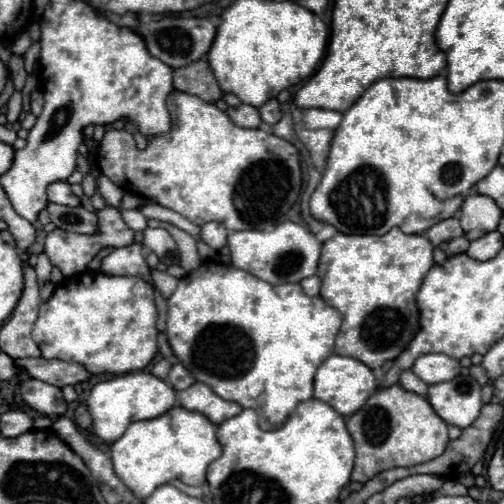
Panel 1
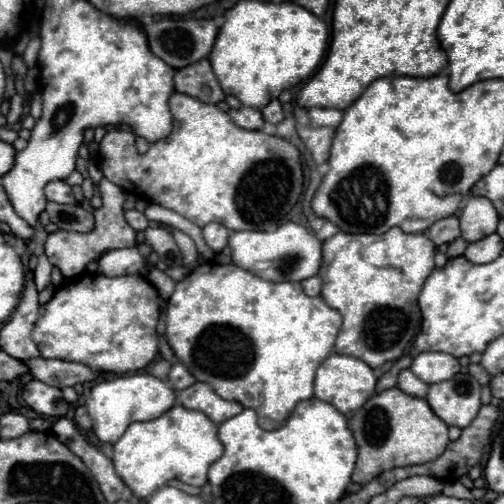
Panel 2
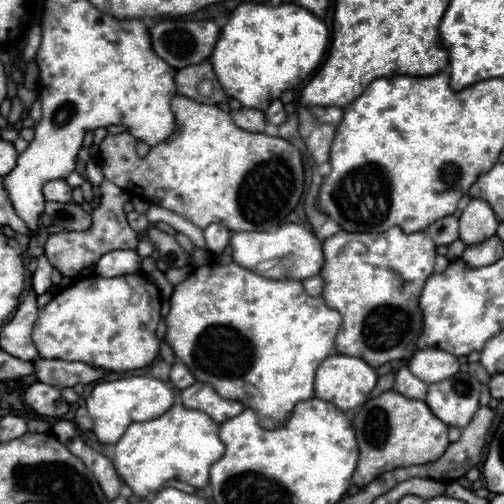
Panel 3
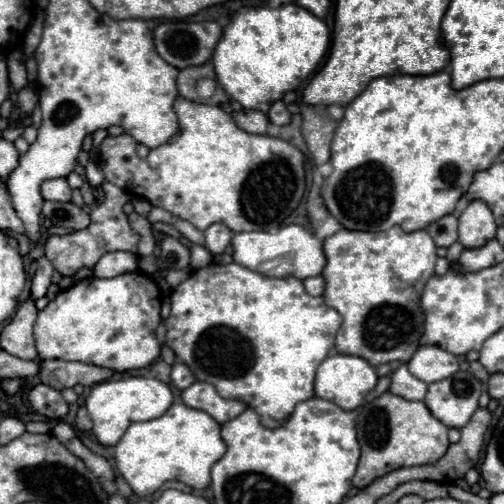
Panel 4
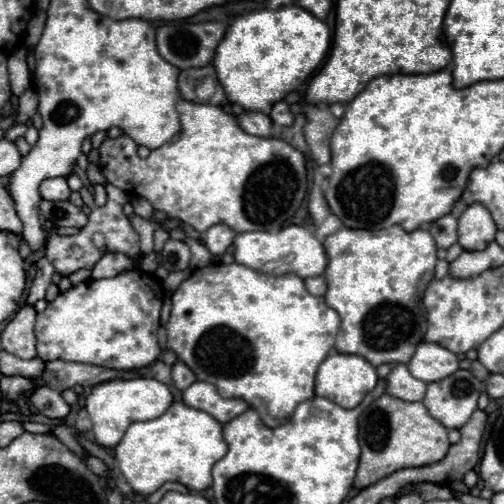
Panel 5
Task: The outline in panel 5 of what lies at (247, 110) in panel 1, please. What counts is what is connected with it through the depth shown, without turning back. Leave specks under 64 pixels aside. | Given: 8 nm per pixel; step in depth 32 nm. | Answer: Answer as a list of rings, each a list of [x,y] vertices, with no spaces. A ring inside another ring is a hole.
[[[242,112],[240,116],[236,116],[236,120],[238,120],[238,126],[248,134],[264,136],[264,138],[270,136],[272,120],[262,112]]]

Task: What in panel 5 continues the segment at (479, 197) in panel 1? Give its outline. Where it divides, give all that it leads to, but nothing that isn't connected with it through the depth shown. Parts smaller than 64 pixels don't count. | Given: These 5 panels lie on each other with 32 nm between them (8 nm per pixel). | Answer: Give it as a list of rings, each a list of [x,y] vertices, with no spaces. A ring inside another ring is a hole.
[[[470,204],[458,218],[458,244],[464,250],[484,250],[496,236],[496,224],[484,204]]]

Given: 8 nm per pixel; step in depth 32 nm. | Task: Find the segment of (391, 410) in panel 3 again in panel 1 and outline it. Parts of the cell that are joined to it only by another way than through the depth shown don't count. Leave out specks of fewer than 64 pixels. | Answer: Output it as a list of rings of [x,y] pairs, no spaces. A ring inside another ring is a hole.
[[[392,384],[388,388],[378,388],[352,416],[346,420],[346,428],[354,440],[356,462],[350,480],[368,482],[378,472],[396,466],[414,466],[440,456],[446,450],[448,424],[434,412],[426,396],[416,396]]]

